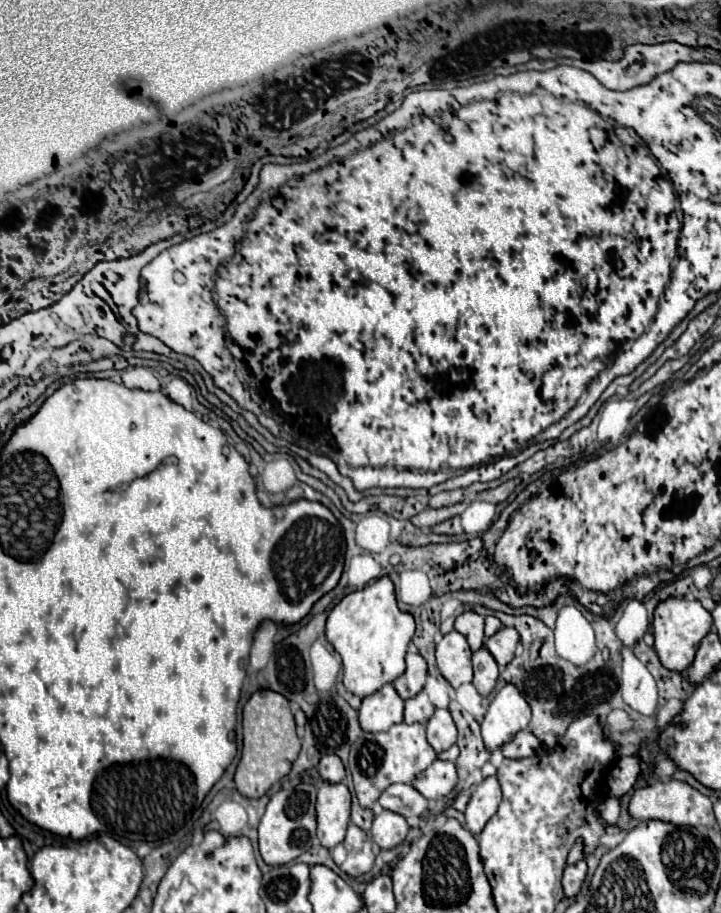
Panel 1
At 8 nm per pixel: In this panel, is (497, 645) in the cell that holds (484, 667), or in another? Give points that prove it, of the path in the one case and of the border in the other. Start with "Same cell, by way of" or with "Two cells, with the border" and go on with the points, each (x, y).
Two cells, with the border (484, 645), (487, 647), (487, 650), (491, 652), (493, 658), (495, 658), (501, 670)

